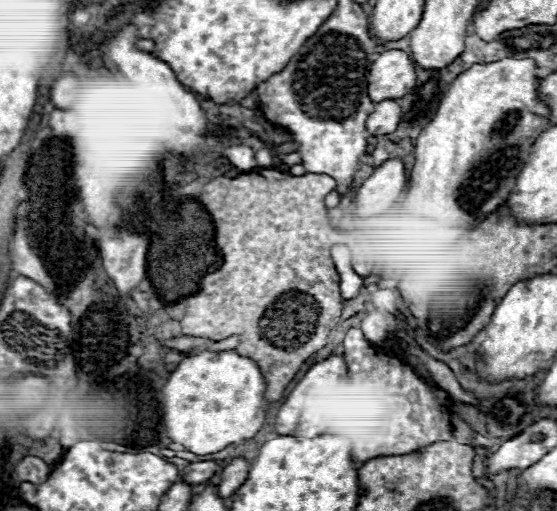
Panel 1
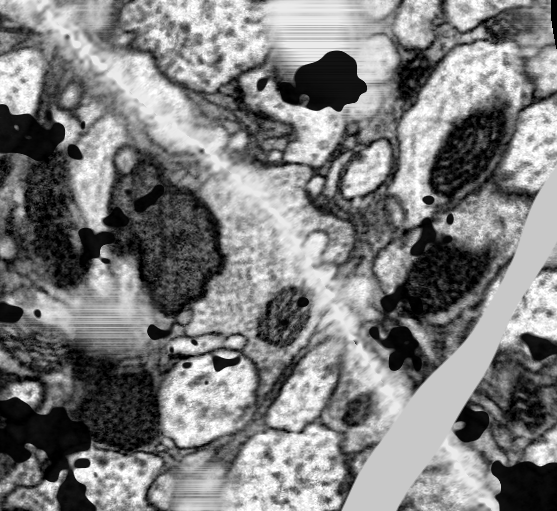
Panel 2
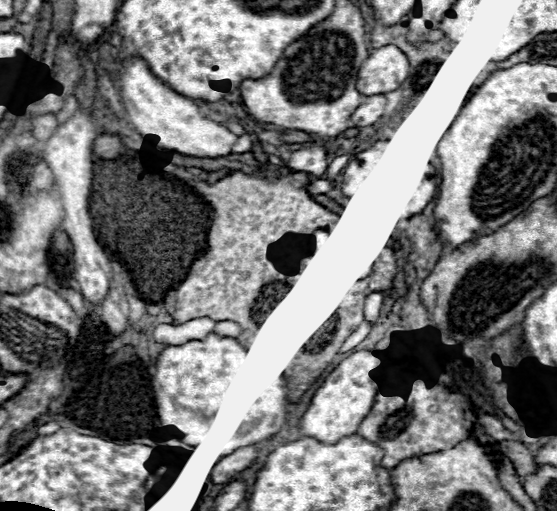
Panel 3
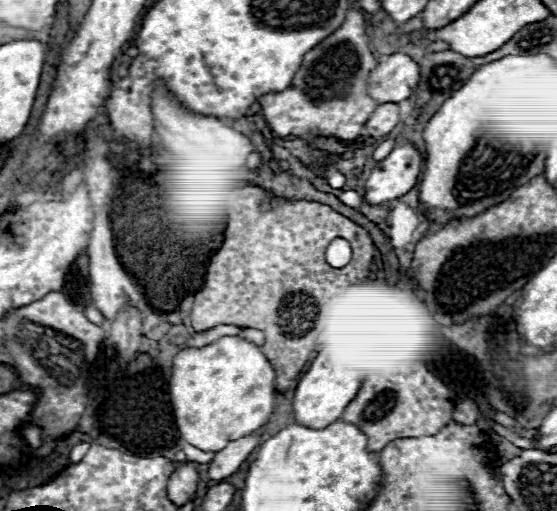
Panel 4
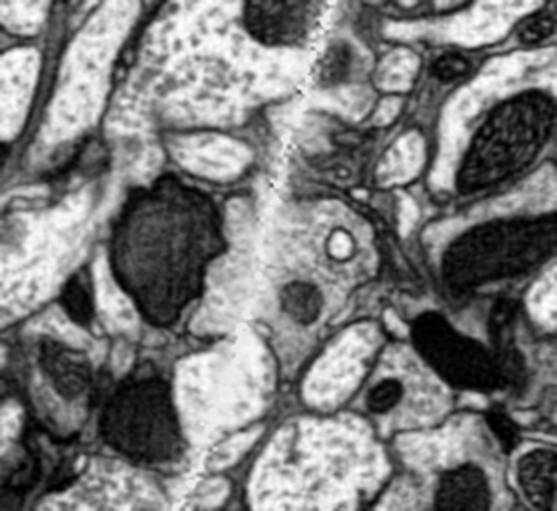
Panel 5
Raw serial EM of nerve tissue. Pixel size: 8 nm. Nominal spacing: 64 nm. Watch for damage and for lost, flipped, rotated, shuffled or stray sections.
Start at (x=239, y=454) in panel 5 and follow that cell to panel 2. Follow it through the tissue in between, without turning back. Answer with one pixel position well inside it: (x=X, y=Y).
(x=193, y=463)

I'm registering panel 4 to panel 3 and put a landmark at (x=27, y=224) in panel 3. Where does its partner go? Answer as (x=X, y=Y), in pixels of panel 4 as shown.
(x=49, y=237)

